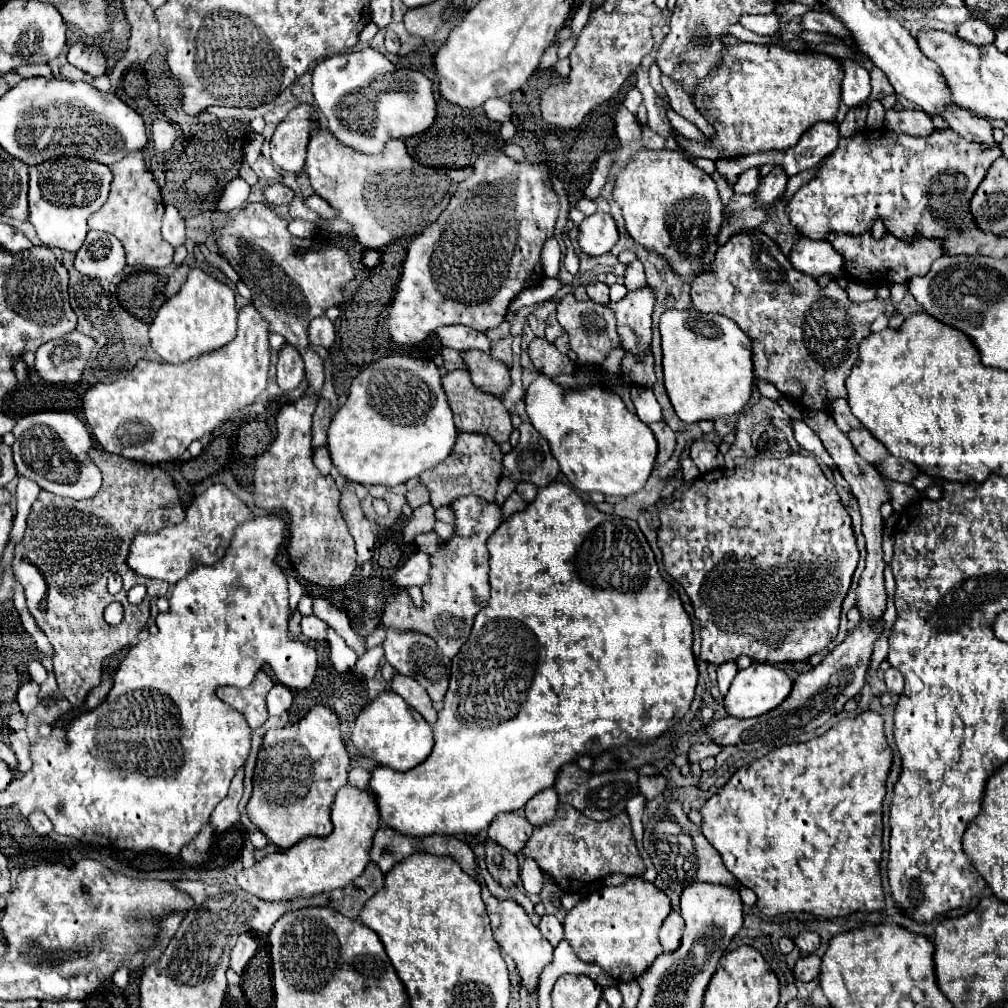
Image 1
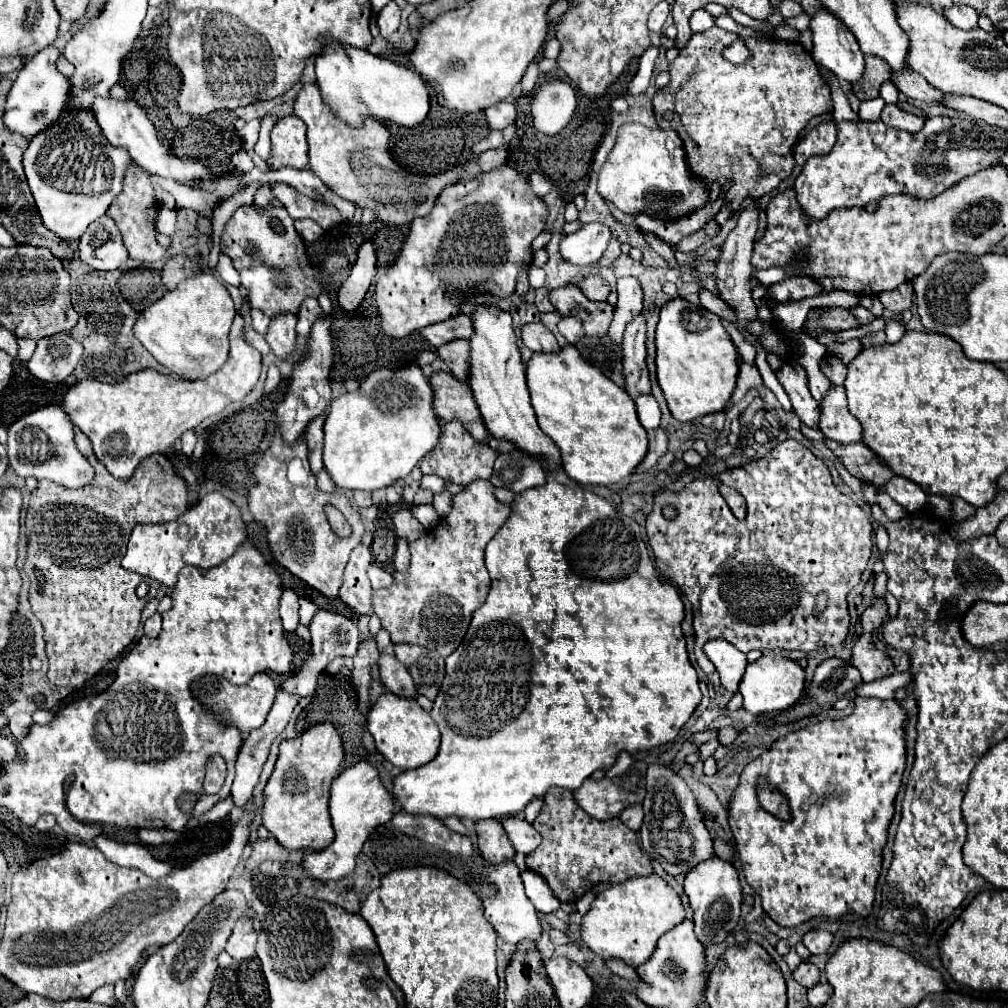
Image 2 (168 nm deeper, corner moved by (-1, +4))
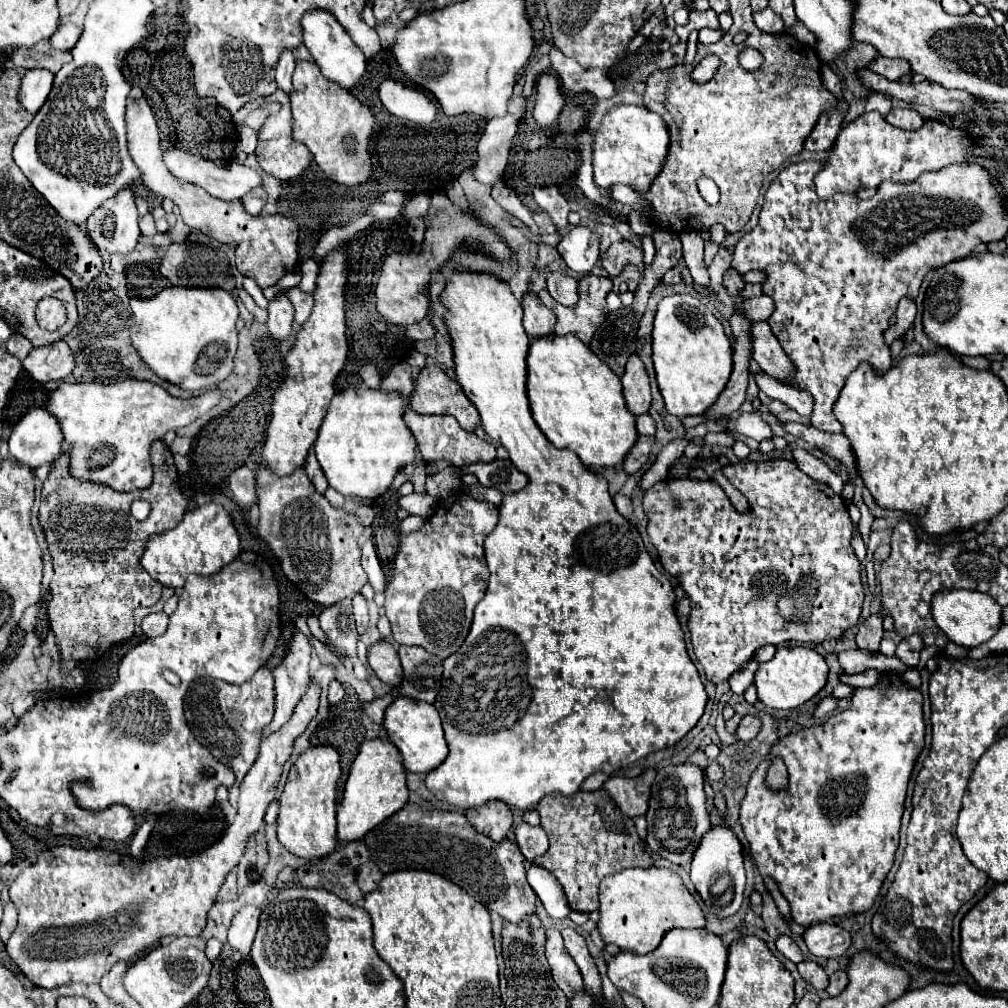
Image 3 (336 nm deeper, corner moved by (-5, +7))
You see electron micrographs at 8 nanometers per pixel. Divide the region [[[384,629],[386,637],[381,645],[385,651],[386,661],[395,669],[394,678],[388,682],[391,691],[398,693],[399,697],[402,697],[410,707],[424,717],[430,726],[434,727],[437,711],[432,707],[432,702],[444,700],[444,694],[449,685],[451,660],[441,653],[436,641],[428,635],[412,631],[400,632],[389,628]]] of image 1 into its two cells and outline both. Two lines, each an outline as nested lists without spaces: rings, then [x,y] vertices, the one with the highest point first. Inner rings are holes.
[[[389,628],[384,629],[386,637],[381,645],[384,648],[388,664],[395,669],[395,672],[415,679],[418,684],[424,687],[432,702],[442,702],[445,691],[448,690],[451,660],[448,660],[441,653],[441,649],[438,648],[436,641],[422,633],[413,633],[412,631],[400,632]]]
[[[395,672],[392,681],[388,682],[391,691],[398,693],[406,703],[420,713],[430,726],[435,726],[437,711],[432,707],[430,696],[418,682],[410,676]]]

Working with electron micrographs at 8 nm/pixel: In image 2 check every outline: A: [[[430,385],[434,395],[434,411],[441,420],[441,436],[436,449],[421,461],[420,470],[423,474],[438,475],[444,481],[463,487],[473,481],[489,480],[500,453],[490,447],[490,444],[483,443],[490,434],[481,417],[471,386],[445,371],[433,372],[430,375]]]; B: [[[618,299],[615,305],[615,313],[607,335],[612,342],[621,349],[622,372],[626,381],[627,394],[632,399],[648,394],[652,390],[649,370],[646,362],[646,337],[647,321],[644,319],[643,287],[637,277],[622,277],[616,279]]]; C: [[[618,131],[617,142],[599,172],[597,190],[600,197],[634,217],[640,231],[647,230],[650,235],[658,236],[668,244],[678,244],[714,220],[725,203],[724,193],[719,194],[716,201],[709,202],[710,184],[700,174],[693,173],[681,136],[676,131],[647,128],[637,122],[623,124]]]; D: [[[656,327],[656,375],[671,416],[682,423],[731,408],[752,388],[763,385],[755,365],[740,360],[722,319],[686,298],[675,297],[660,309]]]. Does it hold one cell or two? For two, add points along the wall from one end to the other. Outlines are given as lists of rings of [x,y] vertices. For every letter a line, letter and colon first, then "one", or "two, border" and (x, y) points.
A: two, border (441, 421), (458, 420), (477, 441), (482, 443)
B: two, border (641, 313), (638, 313), (624, 327), (621, 348)
C: two, border (710, 202), (677, 219), (666, 221), (644, 212), (639, 212), (634, 217)
D: two, border (741, 361), (738, 364), (736, 384), (725, 408)

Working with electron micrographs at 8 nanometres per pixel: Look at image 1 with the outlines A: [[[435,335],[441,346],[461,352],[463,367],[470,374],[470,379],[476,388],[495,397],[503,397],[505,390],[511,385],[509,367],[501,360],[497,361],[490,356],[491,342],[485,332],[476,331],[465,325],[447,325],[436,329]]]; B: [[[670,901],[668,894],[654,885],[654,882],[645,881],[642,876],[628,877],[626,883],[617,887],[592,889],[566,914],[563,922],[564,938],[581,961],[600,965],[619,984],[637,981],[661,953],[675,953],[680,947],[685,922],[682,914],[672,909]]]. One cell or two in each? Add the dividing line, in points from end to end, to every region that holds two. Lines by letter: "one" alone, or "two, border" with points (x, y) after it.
A: two, border (461, 352), (468, 349), (477, 349), (489, 354)
B: two, border (672, 909), (663, 920), (658, 932), (658, 940), (663, 951)

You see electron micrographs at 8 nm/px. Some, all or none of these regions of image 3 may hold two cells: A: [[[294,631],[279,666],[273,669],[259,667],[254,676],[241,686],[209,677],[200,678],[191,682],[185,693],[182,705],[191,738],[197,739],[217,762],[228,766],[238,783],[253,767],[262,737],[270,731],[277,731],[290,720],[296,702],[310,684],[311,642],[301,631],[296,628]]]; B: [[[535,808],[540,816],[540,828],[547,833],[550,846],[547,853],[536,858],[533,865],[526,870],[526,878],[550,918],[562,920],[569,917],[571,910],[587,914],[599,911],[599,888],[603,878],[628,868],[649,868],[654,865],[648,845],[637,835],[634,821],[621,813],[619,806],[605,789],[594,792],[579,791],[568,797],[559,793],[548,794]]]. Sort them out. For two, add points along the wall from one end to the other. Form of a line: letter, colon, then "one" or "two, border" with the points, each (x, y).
A: two, border (272, 669), (275, 692), (274, 711), (272, 719), (263, 729), (262, 736)
B: two, border (533, 863), (544, 867), (559, 882), (566, 900), (572, 909)

